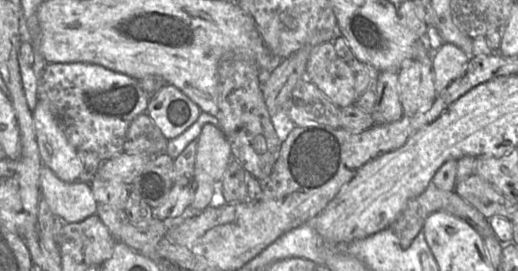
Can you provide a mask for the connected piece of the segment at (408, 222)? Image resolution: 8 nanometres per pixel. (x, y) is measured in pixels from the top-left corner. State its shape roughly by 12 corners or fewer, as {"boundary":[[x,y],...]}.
{"boundary":[[431,183],[389,226],[402,248],[439,211],[494,236],[488,219],[455,191]]}

